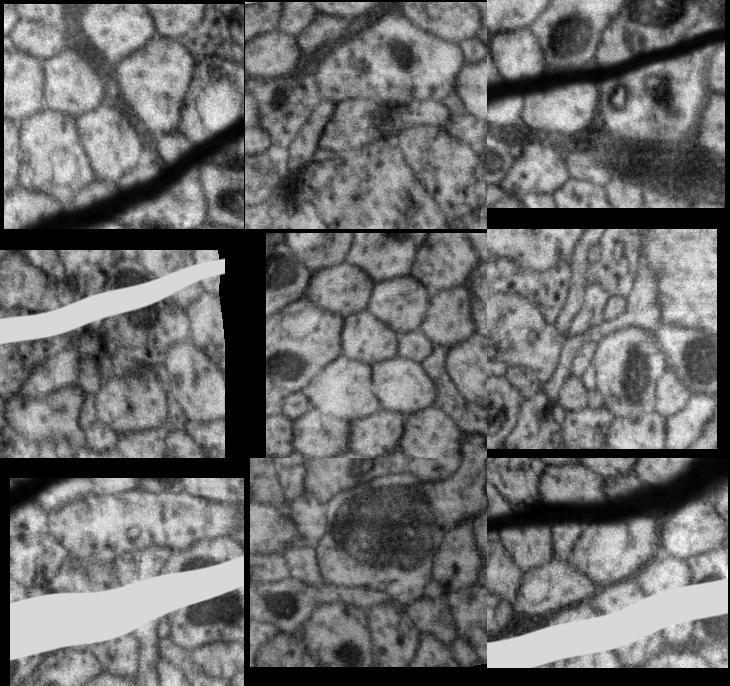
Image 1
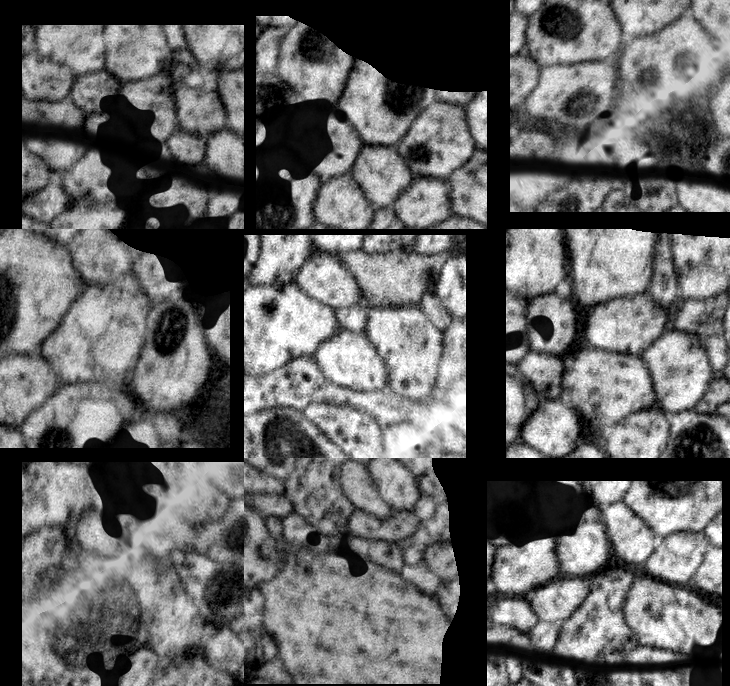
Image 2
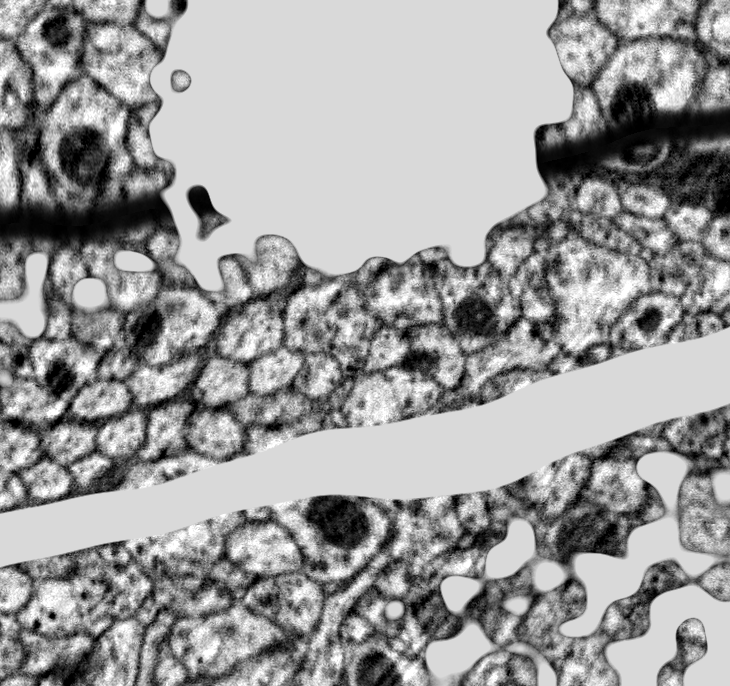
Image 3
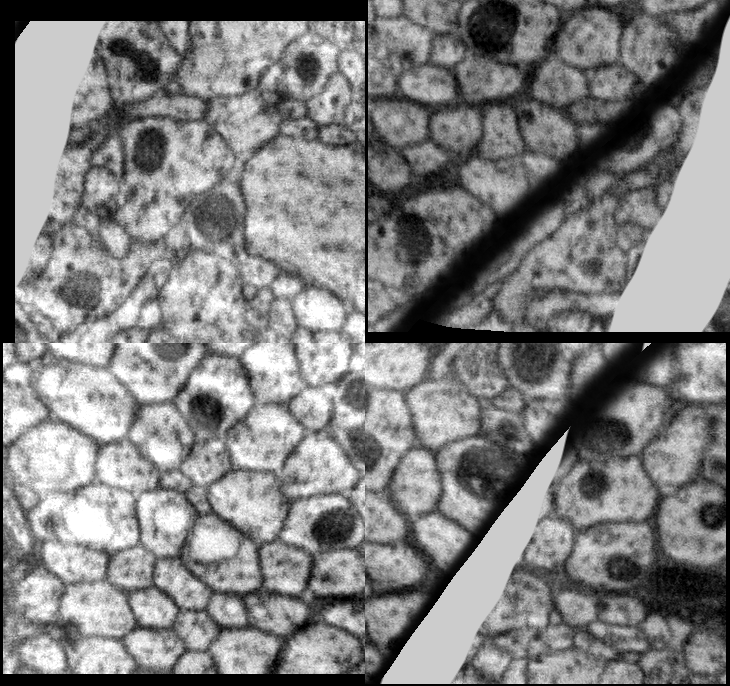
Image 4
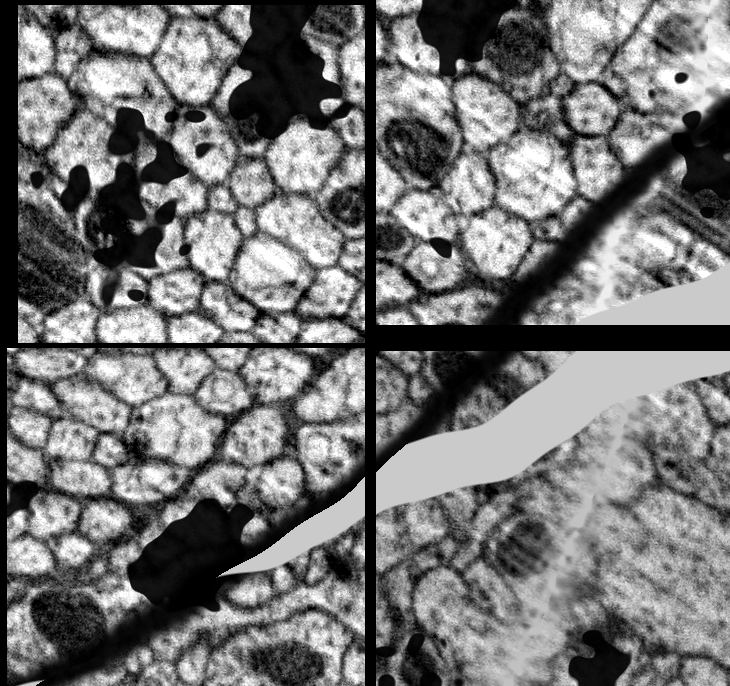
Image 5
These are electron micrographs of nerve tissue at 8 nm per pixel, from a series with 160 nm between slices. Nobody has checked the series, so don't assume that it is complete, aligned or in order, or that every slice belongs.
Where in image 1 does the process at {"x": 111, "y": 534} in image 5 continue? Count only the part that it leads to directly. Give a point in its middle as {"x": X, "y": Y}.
{"x": 594, "y": 662}

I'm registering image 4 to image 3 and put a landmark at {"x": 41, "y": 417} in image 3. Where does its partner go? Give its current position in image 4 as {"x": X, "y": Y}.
{"x": 385, "y": 93}

